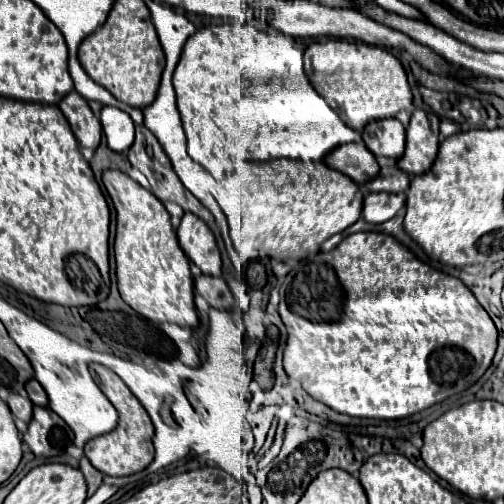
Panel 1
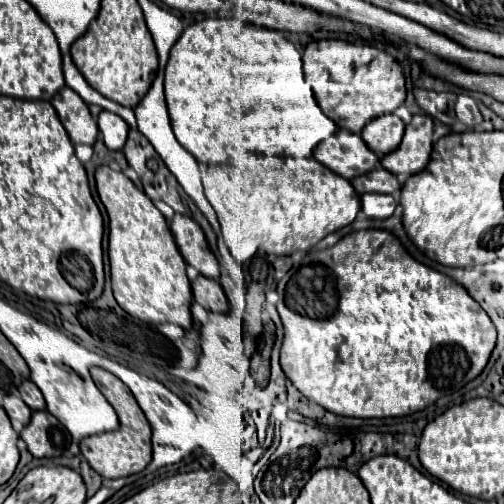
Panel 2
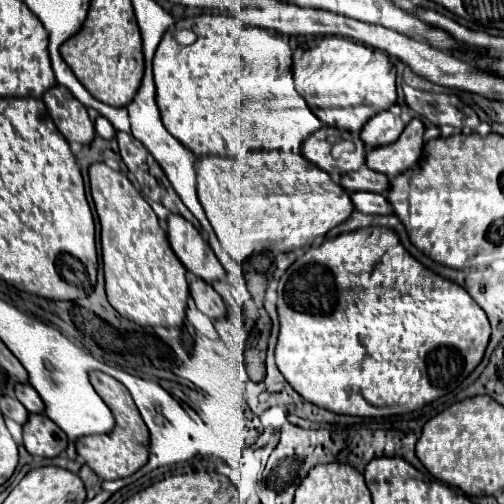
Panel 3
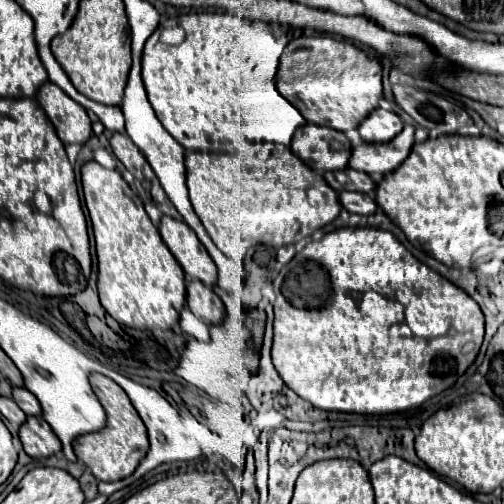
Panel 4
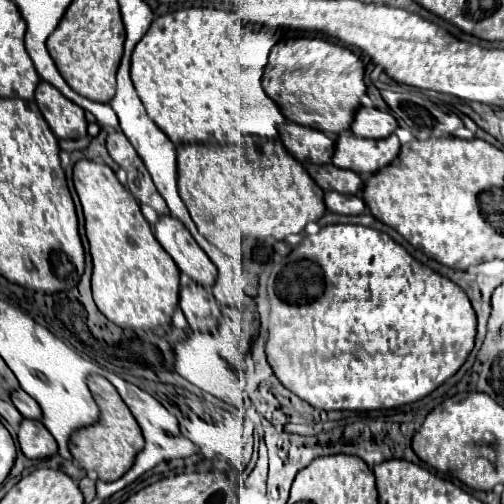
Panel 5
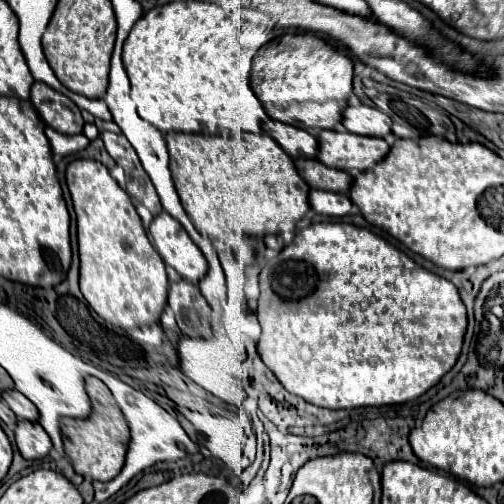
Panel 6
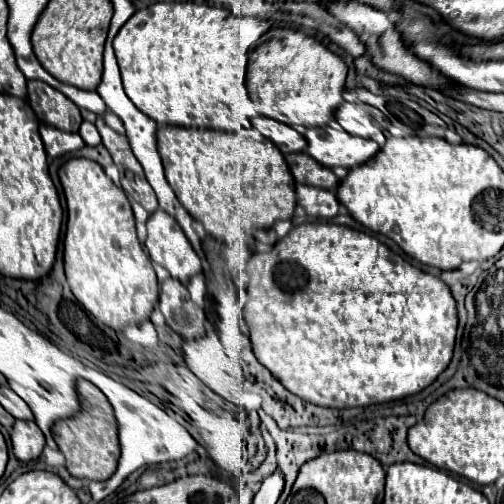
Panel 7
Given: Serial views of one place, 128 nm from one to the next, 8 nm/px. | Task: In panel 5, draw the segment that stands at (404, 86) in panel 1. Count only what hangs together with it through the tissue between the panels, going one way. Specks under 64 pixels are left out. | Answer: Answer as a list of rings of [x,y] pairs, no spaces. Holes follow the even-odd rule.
[[[322,38],[278,42],[266,66],[264,90],[282,108],[290,122],[338,134],[352,126],[354,112],[366,96],[366,64],[346,46]]]

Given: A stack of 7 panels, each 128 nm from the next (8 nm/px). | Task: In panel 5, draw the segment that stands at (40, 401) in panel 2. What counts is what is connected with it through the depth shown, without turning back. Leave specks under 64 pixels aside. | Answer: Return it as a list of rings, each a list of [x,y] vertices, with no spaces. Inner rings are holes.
[[[14,390],[12,392],[12,402],[24,418],[30,418],[30,420],[40,420],[42,418],[42,410],[40,410],[38,402],[32,396],[28,396],[24,390]]]

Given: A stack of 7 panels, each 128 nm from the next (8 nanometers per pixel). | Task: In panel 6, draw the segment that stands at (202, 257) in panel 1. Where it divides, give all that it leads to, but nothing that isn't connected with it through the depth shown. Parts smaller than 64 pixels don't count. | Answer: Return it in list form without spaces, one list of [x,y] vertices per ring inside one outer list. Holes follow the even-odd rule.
[[[160,212],[152,220],[148,232],[162,260],[174,270],[178,270],[184,280],[198,284],[200,276],[208,272],[208,262],[204,260],[204,254],[196,248],[196,244],[190,240],[188,232],[180,228],[180,222],[172,220],[168,212]]]

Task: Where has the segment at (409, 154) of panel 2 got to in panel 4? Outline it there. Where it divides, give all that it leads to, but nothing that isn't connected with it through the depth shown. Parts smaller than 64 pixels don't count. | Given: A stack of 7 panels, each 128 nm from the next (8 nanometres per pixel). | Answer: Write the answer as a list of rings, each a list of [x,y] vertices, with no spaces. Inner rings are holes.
[[[404,126],[404,130],[388,144],[360,144],[352,148],[350,166],[368,174],[388,174],[394,172],[414,146],[414,128]]]

